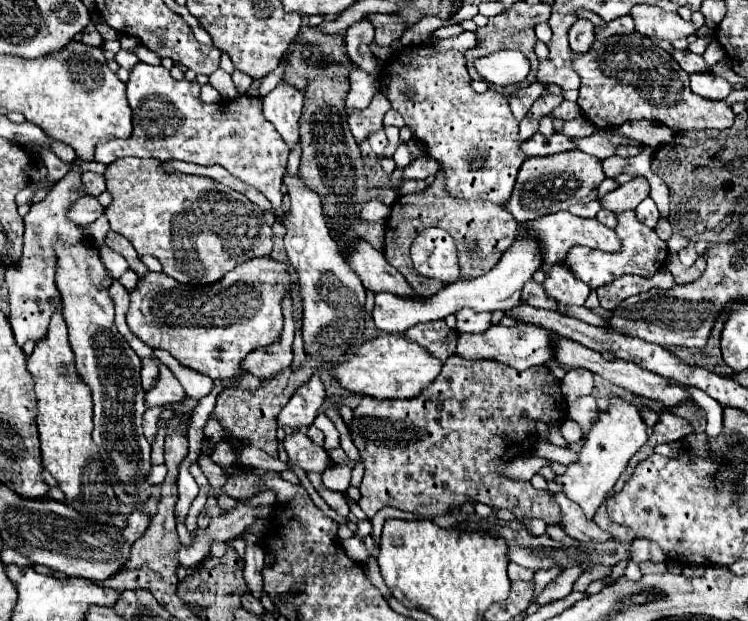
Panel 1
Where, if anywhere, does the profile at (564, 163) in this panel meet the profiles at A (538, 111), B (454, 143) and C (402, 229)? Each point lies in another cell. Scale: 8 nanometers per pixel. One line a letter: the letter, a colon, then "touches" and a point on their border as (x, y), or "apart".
A: apart
B: touches (515, 181)
C: touches (511, 214)

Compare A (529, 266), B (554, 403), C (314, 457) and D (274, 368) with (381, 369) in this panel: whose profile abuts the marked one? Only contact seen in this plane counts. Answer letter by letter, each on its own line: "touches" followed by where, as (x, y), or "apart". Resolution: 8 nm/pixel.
A: touches (391, 333)
B: touches (380, 399)
C: apart
D: apart

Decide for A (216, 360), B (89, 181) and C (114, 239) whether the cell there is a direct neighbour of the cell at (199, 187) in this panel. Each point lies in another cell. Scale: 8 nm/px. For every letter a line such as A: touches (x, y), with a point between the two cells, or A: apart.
A: touches (215, 280)
B: touches (105, 181)
C: touches (128, 240)

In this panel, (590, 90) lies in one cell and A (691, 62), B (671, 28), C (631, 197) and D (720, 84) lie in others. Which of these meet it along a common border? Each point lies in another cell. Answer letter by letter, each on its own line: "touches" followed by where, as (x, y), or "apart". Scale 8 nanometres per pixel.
A: touches (678, 63)
B: touches (643, 34)
C: apart
D: touches (701, 96)

